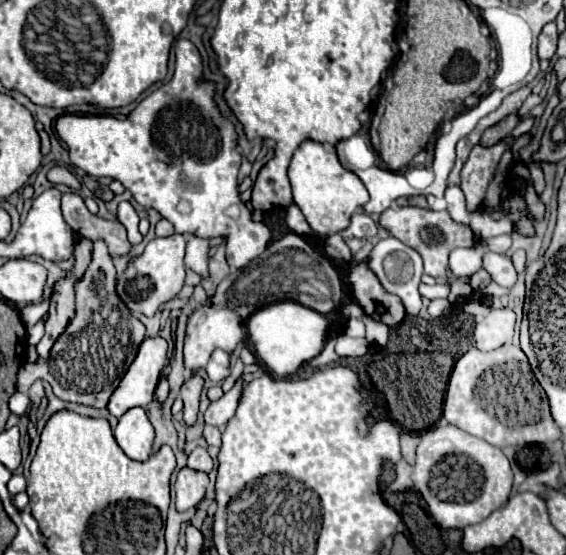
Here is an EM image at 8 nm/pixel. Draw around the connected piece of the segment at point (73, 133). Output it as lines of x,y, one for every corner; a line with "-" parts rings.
178,39
174,45
176,71
174,77
160,85
154,93
140,101
140,105
126,119
110,115
60,115
56,119
58,137
68,145
70,161
92,177
118,179
132,197
146,209
156,209
168,219
176,233
192,233
202,239
224,237
226,239
226,261
230,267
244,267
256,259
270,243
270,229
264,223
252,221
248,209
240,209
240,215
228,217
224,211
230,205
240,205
238,193
238,167
240,151
236,145
236,131
232,123
224,121
214,105
212,83
200,85
202,59
198,49
188,39

